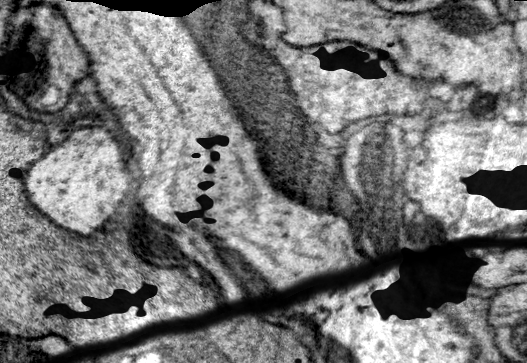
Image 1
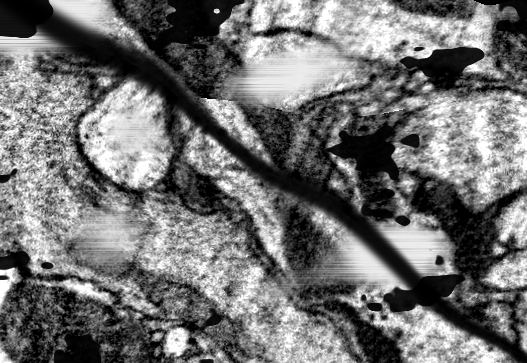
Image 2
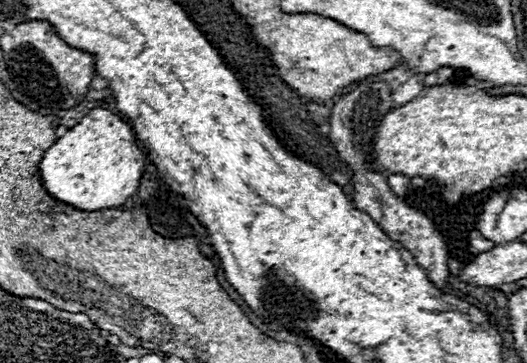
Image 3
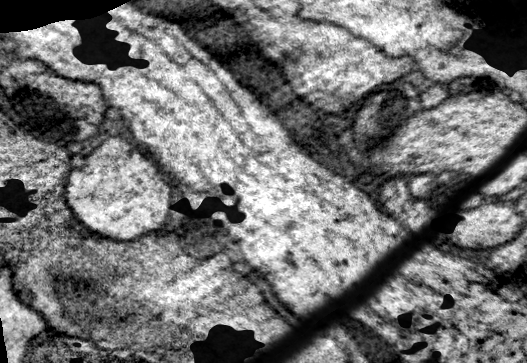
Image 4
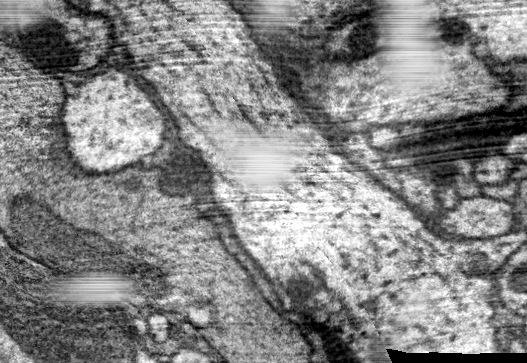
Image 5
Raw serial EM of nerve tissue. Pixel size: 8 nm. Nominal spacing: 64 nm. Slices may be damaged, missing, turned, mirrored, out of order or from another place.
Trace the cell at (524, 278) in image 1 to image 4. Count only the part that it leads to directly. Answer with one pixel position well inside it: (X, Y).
(486, 226)

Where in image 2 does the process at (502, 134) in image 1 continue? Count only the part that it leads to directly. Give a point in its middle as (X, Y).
(494, 138)

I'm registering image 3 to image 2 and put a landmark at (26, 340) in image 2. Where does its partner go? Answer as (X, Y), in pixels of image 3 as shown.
(6, 359)

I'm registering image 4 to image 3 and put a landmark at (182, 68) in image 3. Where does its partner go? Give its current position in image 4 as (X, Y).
(190, 92)

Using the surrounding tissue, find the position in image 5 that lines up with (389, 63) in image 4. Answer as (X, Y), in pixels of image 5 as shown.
(361, 0)

